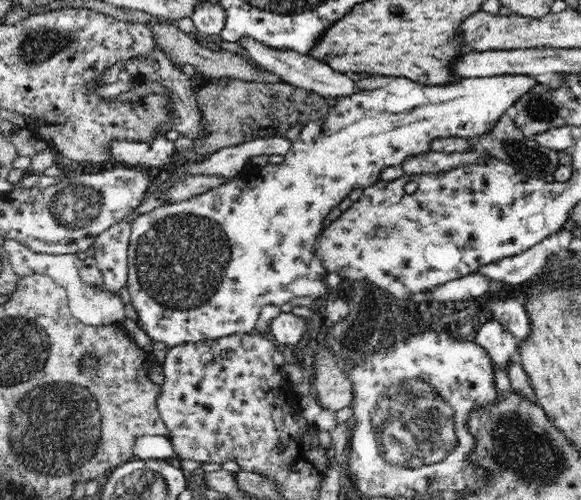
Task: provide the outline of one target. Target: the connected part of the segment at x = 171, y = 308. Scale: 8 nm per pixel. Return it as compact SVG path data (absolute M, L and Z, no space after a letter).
M503 74L489 77L459 78L447 85L430 86L414 82L406 77L393 77L385 86L374 90L357 90L349 95L340 95L335 105L327 115L305 123L296 141L291 143L291 149L283 156L280 165L255 166L247 164L242 172L231 177L226 184L210 188L192 198L180 202L166 202L153 211L137 214L131 220L131 235L128 242L128 280L127 289L130 294L131 304L138 314L138 326L146 332L153 342L164 342L168 348L192 342L218 341L220 338L231 337L232 334L253 333L260 314L260 309L265 304L282 306L286 302L301 296L311 296L321 304L324 297L329 294L324 278L328 274L327 267L322 265L323 259L318 254L319 238L323 234L324 218L336 208L354 188L370 188L380 181L380 172L391 166L404 166L412 157L419 154L430 153L431 145L440 138L478 138L490 133L494 124L502 118L508 108L516 104L516 100L532 91L538 84L536 77L524 74Z

